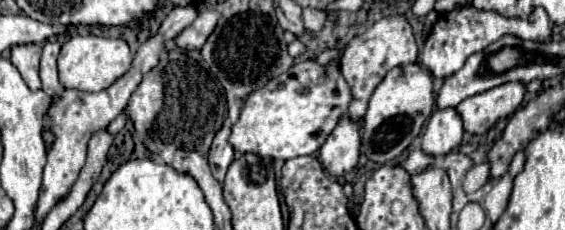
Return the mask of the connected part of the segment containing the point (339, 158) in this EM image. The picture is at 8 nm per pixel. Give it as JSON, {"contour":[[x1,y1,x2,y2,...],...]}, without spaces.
{"contour":[[346,113,320,147,318,159,322,161,322,167,330,175,340,177,356,167,358,155,360,155,360,127]]}

